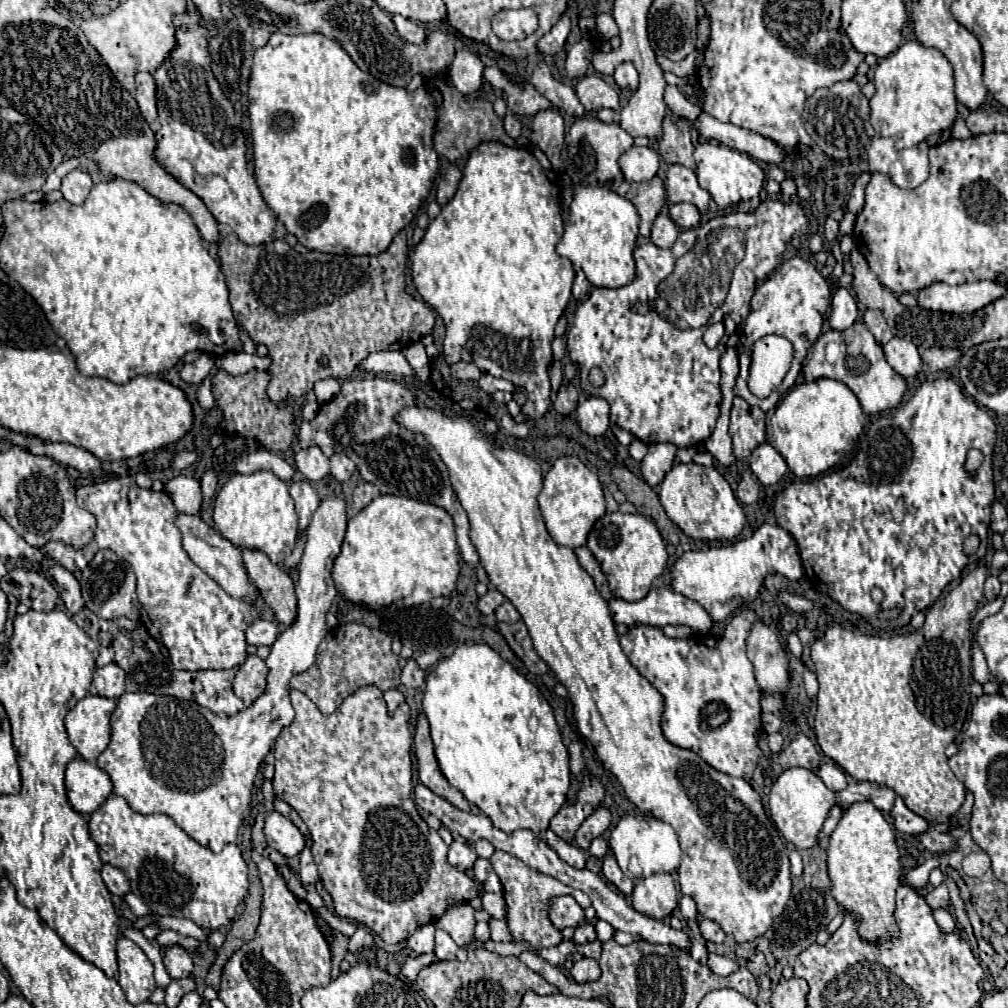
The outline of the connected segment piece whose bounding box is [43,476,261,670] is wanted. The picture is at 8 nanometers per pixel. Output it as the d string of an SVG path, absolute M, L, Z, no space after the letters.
M131 476L110 477L108 480L105 480L105 482L79 488L79 490L77 490L77 504L79 504L83 510L91 512L91 514L97 518L97 530L95 530L93 540L91 540L87 546L83 546L83 548L73 548L73 546L67 546L67 544L63 544L63 542L49 542L49 544L45 544L45 548L43 548L45 554L49 554L51 558L55 558L55 560L57 560L61 566L65 566L69 572L77 570L74 569L75 566L80 568L80 570L85 569L89 565L89 560L95 556L95 552L97 552L97 550L103 550L103 548L109 548L109 550L113 550L117 556L121 556L123 560L127 560L127 562L131 564L135 576L137 576L137 598L139 598L139 602L141 602L141 622L143 622L143 626L149 630L149 634L151 634L159 644L163 644L163 646L169 650L171 662L173 662L173 666L175 666L177 670L229 670L229 668L239 668L239 666L245 662L245 658L247 658L247 638L245 638L245 632L247 632L247 628L249 628L255 620L261 618L261 610L257 608L255 602L229 596L213 578L209 578L199 566L195 566L195 564L189 560L187 552L181 548L181 534L179 534L177 526L173 524L173 518L175 518L173 500L171 500L165 492L143 490L143 488L139 488L139 486L135 484L135 480L133 480Z

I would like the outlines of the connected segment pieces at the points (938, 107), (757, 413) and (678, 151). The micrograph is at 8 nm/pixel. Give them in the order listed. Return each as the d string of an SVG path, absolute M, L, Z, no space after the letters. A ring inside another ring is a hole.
M917 40L905 42L897 48L897 52L883 58L875 68L875 96L871 98L871 124L875 132L883 138L891 138L897 150L911 148L919 142L925 142L929 136L953 126L957 118L957 102L955 102L955 80L953 80L953 66L951 62L935 48L921 46Z
M735 396L731 410L733 454L737 460L745 460L751 452L765 442L765 412L757 406L747 404L743 398Z
M667 112L663 120L663 138L659 140L659 154L667 164L683 164L695 170L693 160L693 144L689 134L689 122L685 116Z

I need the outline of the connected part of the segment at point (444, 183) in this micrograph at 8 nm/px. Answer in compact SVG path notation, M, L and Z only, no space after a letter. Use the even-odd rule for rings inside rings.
M449 164L443 180L441 180L439 186L437 186L437 202L439 202L439 204L447 204L447 202L453 198L461 176L463 176L463 172L457 168L457 164Z

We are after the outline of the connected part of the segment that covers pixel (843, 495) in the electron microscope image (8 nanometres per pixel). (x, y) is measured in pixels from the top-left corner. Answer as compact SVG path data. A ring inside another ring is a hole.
M939 378L939 380L933 380L933 382L923 382L917 388L917 392L911 396L911 400L905 406L896 410L895 418L891 418L893 412L895 410L891 410L889 414L883 414L879 420L875 420L871 424L871 428L867 430L867 434L859 442L859 450L857 450L855 458L851 460L851 464L845 470L841 470L841 472L830 471L825 473L825 476L819 476L819 478L793 482L775 500L777 524L781 524L781 528L785 528L797 540L797 546L801 548L801 560L805 564L805 576L811 582L811 586L813 586L813 580L817 580L817 584L815 584L817 588L825 590L827 596L831 596L835 602L839 602L845 610L865 616L873 626L877 624L877 628L901 628L901 626L909 624L913 614L929 608L939 598L939 594L943 592L945 586L949 586L953 580L959 580L963 568L967 568L969 562L971 562L971 558L963 552L963 540L969 534L977 534L981 538L981 550L985 552L983 546L985 546L985 540L987 540L991 502L993 502L993 492L995 492L993 490L991 452L993 452L993 446L995 446L995 440L997 440L997 426L995 426L991 414L987 410L981 410L973 402L973 398L967 398L963 394L961 386L953 378ZM971 448L979 448L985 454L985 460L975 474L969 474L967 468L965 468L965 456ZM893 480L901 480L901 482L899 484L889 484L889 486L871 486L871 484L887 484L887 482L893 482ZM873 586L881 588L883 594L885 594L885 598L879 606L871 600L871 588Z

